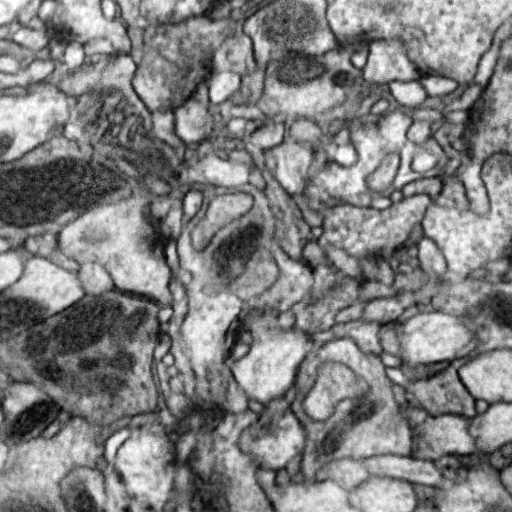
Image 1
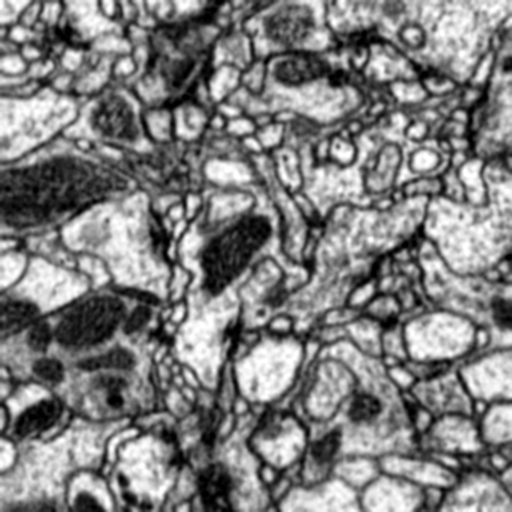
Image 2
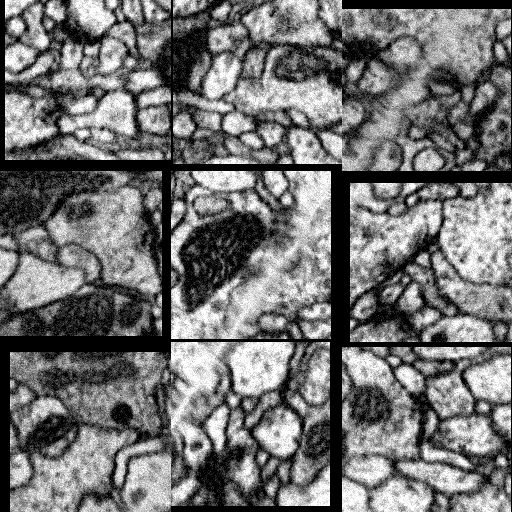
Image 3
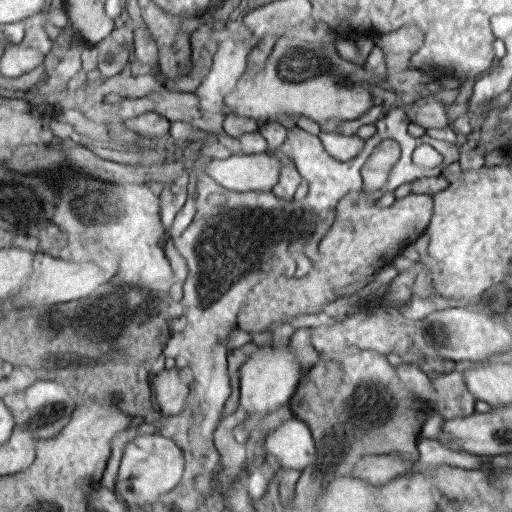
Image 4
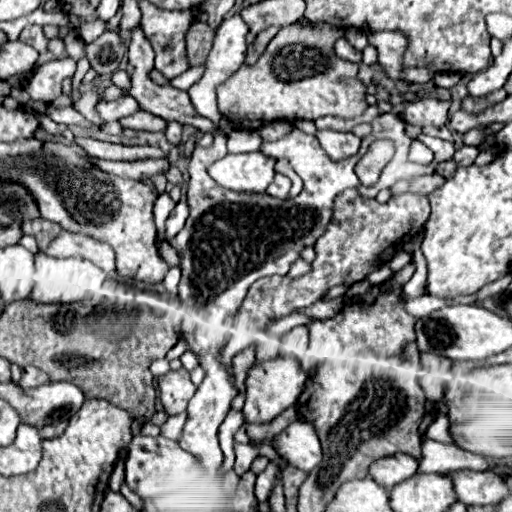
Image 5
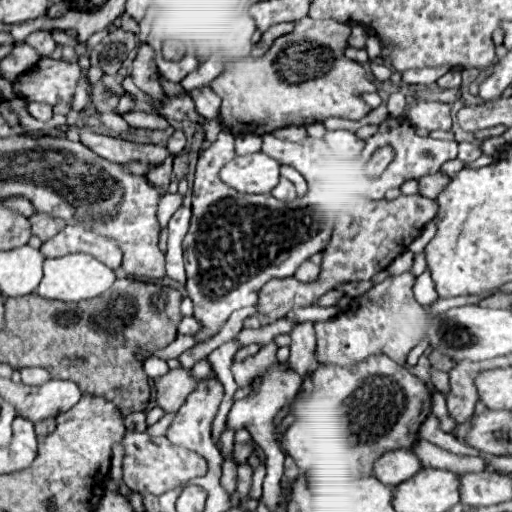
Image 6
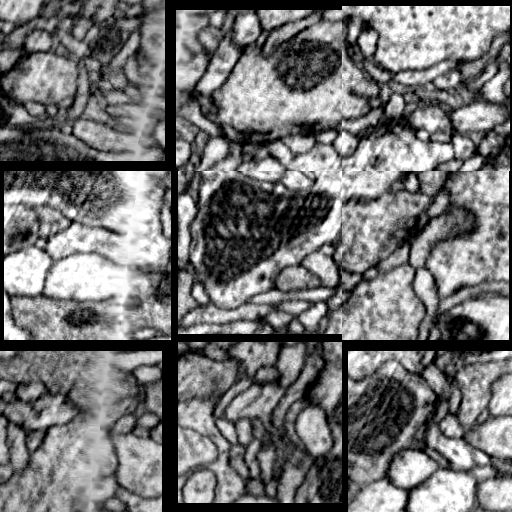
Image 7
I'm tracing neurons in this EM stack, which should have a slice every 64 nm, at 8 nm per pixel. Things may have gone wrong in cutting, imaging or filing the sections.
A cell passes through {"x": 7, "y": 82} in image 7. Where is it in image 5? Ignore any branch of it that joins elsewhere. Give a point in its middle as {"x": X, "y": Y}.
{"x": 46, "y": 84}

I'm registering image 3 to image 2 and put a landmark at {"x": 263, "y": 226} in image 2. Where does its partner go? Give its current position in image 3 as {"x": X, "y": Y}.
{"x": 249, "y": 229}

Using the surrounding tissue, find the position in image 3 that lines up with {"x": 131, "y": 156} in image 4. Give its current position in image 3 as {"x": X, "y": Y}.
{"x": 132, "y": 150}

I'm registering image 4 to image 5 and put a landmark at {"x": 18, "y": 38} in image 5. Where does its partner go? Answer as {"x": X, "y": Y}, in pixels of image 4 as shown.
{"x": 23, "y": 39}

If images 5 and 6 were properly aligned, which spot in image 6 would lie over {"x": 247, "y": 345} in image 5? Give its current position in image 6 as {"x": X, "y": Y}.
{"x": 241, "y": 346}

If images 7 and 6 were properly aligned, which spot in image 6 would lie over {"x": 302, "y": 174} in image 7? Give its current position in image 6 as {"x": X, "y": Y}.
{"x": 295, "y": 186}

